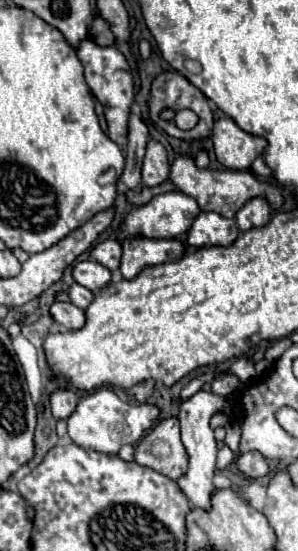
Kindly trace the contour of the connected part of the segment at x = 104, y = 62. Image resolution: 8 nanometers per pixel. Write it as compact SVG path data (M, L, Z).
M86 37L78 43L76 47L76 53L78 53L78 59L82 61L84 65L84 77L86 77L86 83L92 91L92 95L104 105L104 117L106 117L106 123L108 123L108 137L118 145L118 147L124 147L126 141L128 141L128 117L130 117L130 107L132 107L132 101L134 101L134 79L132 79L132 73L130 73L130 65L128 61L124 59L124 55L114 47L100 47L96 45L94 39Z

